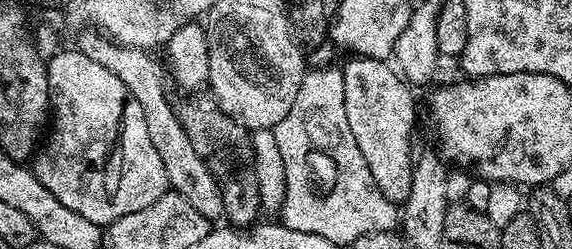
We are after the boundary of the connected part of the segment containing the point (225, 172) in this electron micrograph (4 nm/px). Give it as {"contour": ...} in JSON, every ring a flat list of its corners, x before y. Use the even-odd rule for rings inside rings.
{"contour":[[210,98,200,101,199,104,186,104,183,108,179,107,177,114,178,121,182,123,184,130,188,134,188,142,192,142,192,146,196,146,196,154,200,154,203,158,208,158,210,170,214,173,214,177,218,179,218,186,222,190,222,210,225,219,230,219,227,221,233,227,243,230,259,223,264,211,261,206,260,190,257,189,256,174,253,167,251,167,254,159,251,148,251,133,243,128,234,117,226,115,218,107,217,103]]}

